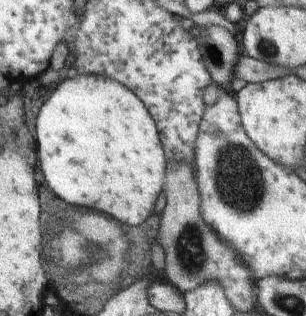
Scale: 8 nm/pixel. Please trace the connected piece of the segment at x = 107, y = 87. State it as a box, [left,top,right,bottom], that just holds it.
[36,75,168,226]

